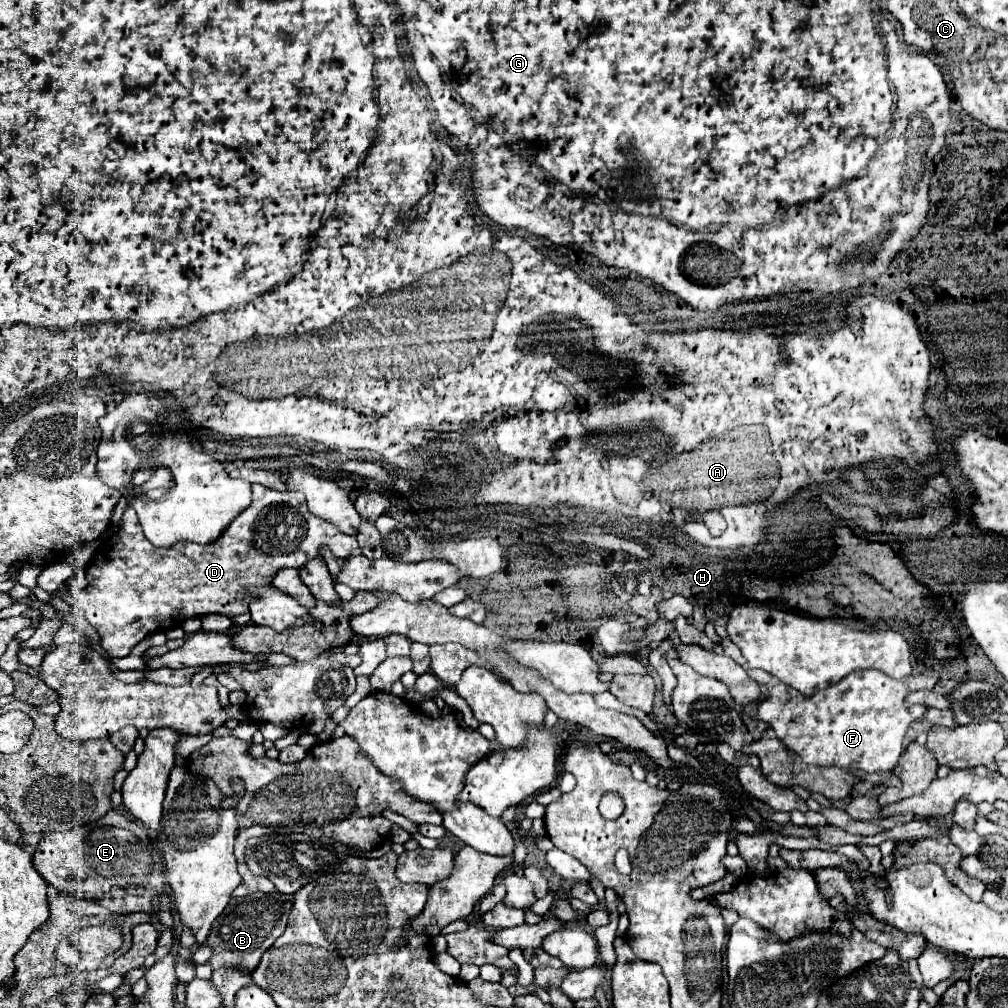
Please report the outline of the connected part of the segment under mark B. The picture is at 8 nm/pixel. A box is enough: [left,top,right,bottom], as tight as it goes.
[208,893,292,969]

